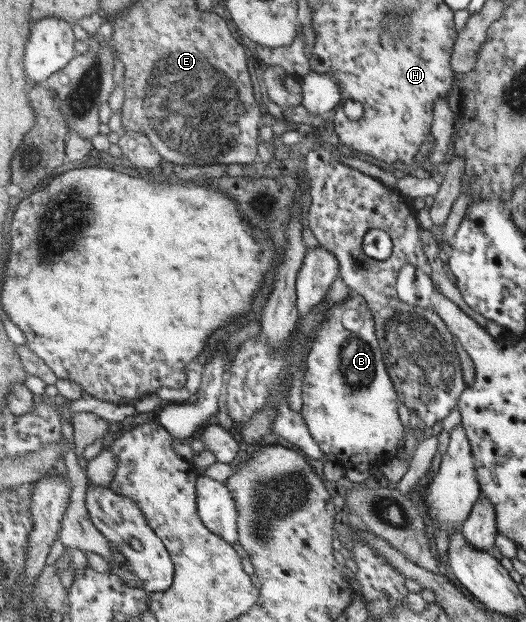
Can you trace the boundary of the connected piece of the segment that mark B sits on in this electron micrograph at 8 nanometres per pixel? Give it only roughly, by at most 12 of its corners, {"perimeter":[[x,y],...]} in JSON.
{"perimeter":[[354,292],[326,312],[301,413],[346,470],[392,458],[399,395]]}

